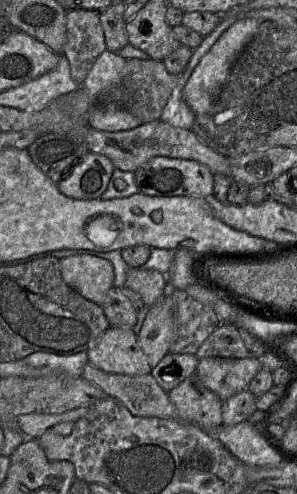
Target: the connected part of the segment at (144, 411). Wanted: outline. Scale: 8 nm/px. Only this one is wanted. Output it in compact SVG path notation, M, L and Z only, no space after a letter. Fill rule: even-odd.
M89 363L84 367L81 376L101 388L107 395L118 399L135 416L179 420L178 412L167 392L159 386L150 373L140 376L108 373Z

